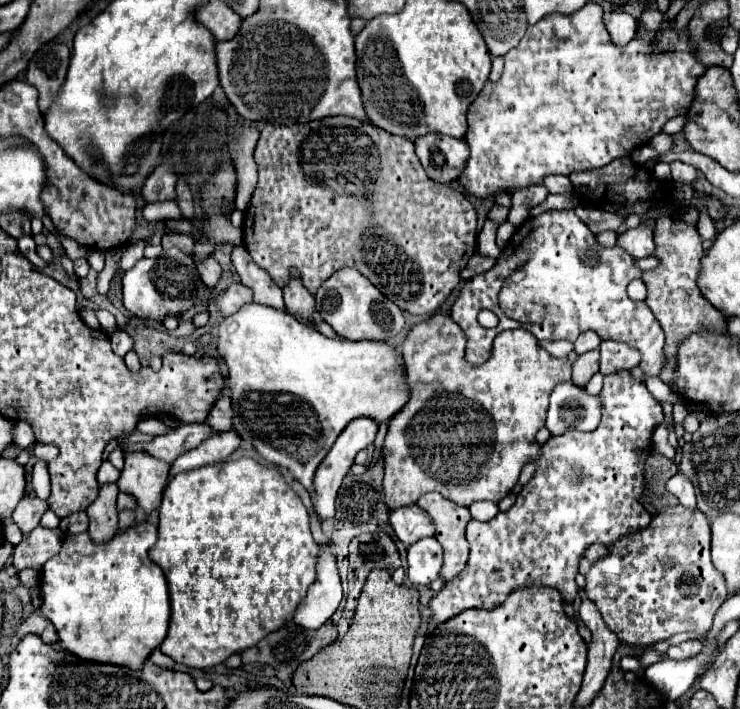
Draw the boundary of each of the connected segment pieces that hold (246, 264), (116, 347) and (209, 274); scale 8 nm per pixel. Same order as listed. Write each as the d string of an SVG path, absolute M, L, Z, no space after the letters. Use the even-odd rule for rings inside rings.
M236 246L232 250L232 264L240 276L240 282L248 286L254 292L254 300L264 306L280 308L284 310L284 300L282 300L282 290L272 282L272 278L260 270L250 254L244 250L244 246Z
M116 330L112 336L112 350L118 354L118 356L124 356L128 350L132 350L132 338L124 332L124 330Z
M212 256L202 258L202 260L194 260L194 262L196 262L196 268L198 268L198 272L200 272L200 278L202 278L208 286L216 286L216 282L218 282L218 278L220 278L220 274L222 274L220 264L218 264Z

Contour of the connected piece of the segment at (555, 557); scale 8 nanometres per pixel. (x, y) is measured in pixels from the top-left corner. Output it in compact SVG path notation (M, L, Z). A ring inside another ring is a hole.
M620 370L620 372L614 372L614 374L606 374L604 376L604 388L600 392L600 400L602 400L602 420L598 424L596 430L592 432L568 432L568 434L562 434L562 436L556 436L556 438L550 438L542 448L540 448L540 460L538 460L538 470L534 474L534 478L522 488L522 492L518 494L516 498L516 504L504 512L504 514L496 514L490 522L478 522L478 520L470 520L468 522L468 530L466 530L466 540L470 544L470 556L468 556L468 562L466 562L466 568L454 576L450 582L446 582L442 586L442 590L438 594L432 596L430 600L430 610L432 610L432 616L428 618L426 624L422 624L424 632L430 634L432 630L436 630L438 624L450 620L452 616L460 614L462 610L468 610L468 608L494 608L498 606L500 602L504 602L504 598L512 592L512 588L520 588L520 586L550 586L550 588L556 588L562 596L562 600L566 604L572 604L574 598L578 596L578 586L576 586L576 574L578 574L578 568L580 568L580 560L582 560L582 554L588 546L592 544L604 544L604 546L612 546L614 542L618 542L620 538L624 536L630 536L630 534L636 534L640 530L644 530L644 526L650 524L652 516L638 504L638 498L642 494L642 484L644 484L644 478L642 478L642 468L644 468L644 458L646 454L650 454L650 448L652 448L652 432L662 424L664 420L664 410L662 406L652 398L652 394L646 390L644 382L640 380L634 380L630 376L628 370Z

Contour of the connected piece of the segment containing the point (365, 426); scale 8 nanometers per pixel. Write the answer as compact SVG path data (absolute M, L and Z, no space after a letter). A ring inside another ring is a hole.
M360 416L360 418L354 418L348 422L348 426L340 432L338 440L334 442L330 454L322 460L322 464L318 466L316 470L316 478L314 478L314 488L316 488L316 496L314 496L314 508L316 508L316 514L320 516L320 520L326 520L326 518L332 518L334 516L334 500L336 500L336 492L344 480L344 476L350 472L350 466L354 464L354 458L360 450L368 448L374 444L374 438L376 438L376 432L378 432L378 422L374 418L366 418L366 416Z

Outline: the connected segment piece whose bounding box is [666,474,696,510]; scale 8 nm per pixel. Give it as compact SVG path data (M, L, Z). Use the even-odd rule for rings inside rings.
M676 474L674 478L670 478L668 482L666 482L666 490L668 492L672 492L678 500L680 500L680 504L684 506L684 508L696 508L696 494L694 494L694 488L692 488L692 484L684 478L684 476L680 476L680 474Z

